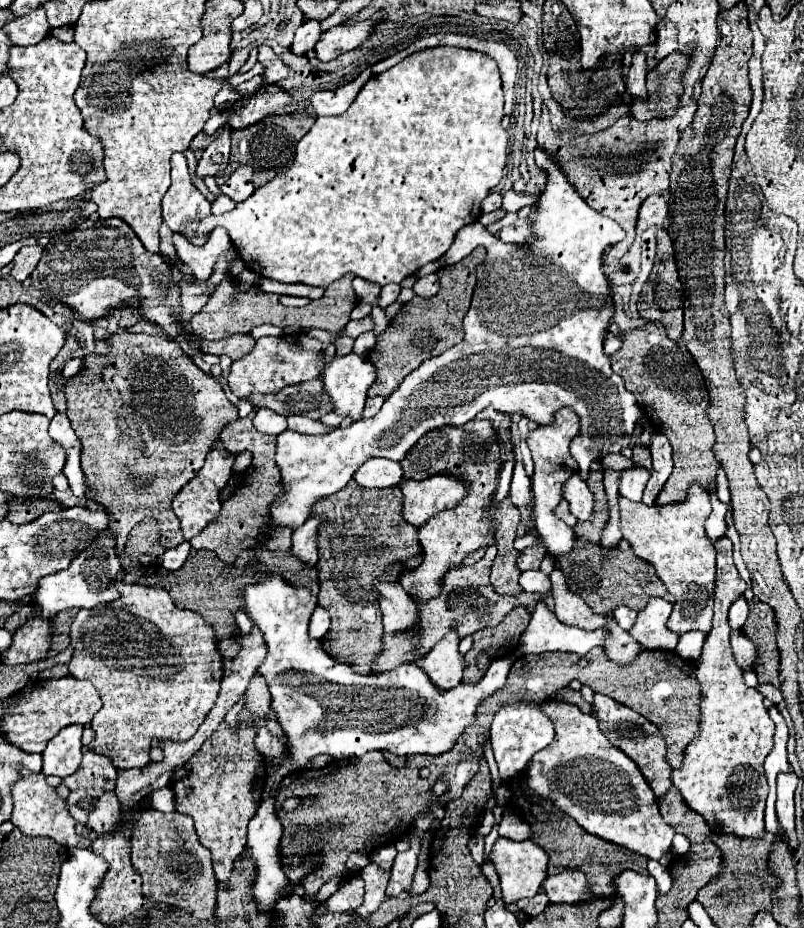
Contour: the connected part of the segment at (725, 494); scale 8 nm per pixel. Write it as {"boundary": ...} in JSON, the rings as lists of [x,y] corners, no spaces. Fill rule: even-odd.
{"boundary":[[[720,469],[718,471],[718,483],[716,483],[716,495],[718,495],[718,499],[722,501],[722,503],[730,503],[730,489],[728,489],[728,479],[726,479],[726,475],[724,475],[724,471]]]}

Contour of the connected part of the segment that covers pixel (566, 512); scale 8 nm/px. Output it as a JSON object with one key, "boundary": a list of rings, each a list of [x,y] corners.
{"boundary":[[[562,499],[560,503],[558,503],[558,507],[556,507],[556,515],[566,523],[566,525],[570,525],[570,527],[574,527],[576,525],[576,517],[570,513],[570,509],[568,509],[568,503]]]}

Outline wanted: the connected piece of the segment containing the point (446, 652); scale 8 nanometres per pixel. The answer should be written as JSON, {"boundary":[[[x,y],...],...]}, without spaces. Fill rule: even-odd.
{"boundary":[[[452,625],[446,637],[442,637],[442,641],[438,641],[438,645],[434,645],[434,649],[426,657],[422,657],[422,661],[418,661],[424,673],[440,689],[452,689],[456,683],[462,681],[466,661],[464,655],[458,651],[458,643],[460,637]]]}

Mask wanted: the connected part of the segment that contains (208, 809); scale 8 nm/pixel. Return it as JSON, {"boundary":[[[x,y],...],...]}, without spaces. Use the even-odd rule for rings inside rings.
{"boundary":[[[226,723],[204,741],[182,769],[176,769],[172,789],[176,793],[176,811],[194,819],[200,843],[212,851],[214,873],[218,885],[226,891],[232,875],[234,861],[244,851],[248,821],[254,817],[266,783],[264,755],[260,755],[252,743],[256,735],[254,725],[240,725],[240,731],[232,731]]]}

